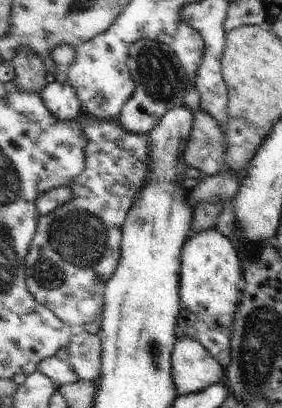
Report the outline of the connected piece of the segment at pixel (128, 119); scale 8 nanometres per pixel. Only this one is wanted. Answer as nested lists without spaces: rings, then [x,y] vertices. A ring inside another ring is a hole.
[[[148,38],[135,41],[129,49],[129,72],[135,82],[134,93],[122,106],[117,119],[132,133],[150,133],[169,109],[186,107],[184,97],[189,89],[195,89],[194,83],[190,85],[179,57],[164,42]]]

